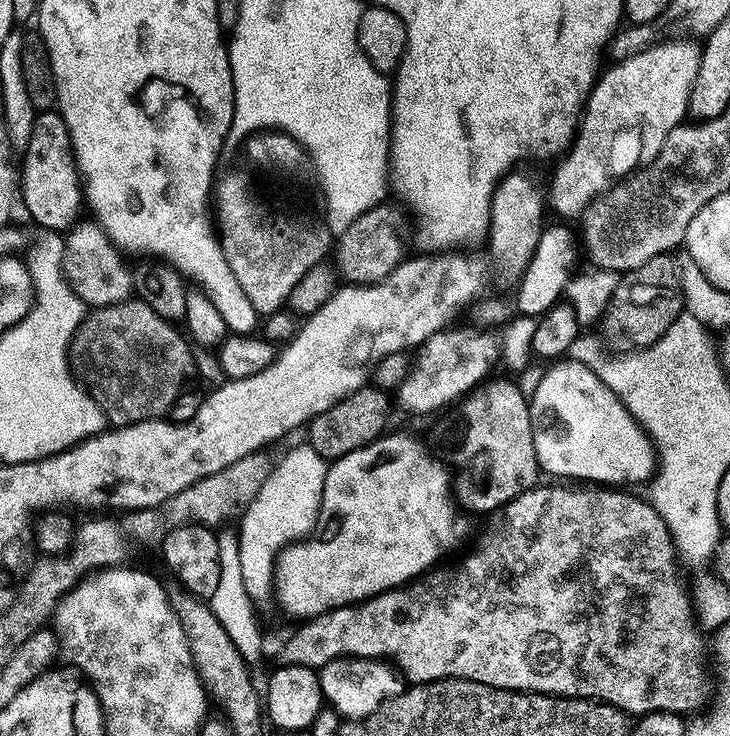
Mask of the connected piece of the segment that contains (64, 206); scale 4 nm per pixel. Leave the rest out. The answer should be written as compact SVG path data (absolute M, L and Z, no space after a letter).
M40 110L34 118L34 130L30 133L30 142L26 142L26 150L22 153L18 164L18 196L24 199L24 208L32 215L32 220L41 229L49 232L67 233L77 221L81 219L80 207L85 207L84 185L80 169L76 166L76 155L72 149L70 130L66 122L60 117L59 111Z

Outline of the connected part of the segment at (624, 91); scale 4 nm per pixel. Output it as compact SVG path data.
M692 38L680 39L682 40L668 40L665 44L653 43L640 53L613 63L613 68L597 79L592 93L588 95L588 102L580 118L580 127L572 137L572 144L555 165L557 168L556 177L552 180L552 200L550 196L551 211L553 208L560 216L579 217L593 199L625 177L631 176L636 169L649 164L661 150L666 136L675 127L685 123L690 90L694 86L694 78L698 78L701 45Z

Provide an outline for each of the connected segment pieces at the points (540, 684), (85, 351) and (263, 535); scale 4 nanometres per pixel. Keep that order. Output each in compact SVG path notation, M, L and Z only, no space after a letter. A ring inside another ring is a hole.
M525 486L517 490L514 494L510 494L506 498L494 502L489 508L483 508L482 511L475 513L474 520L476 525L472 528L472 533L469 534L468 540L464 540L460 544L460 557L452 556L449 560L445 558L436 558L426 564L421 564L408 575L403 576L402 579L396 580L393 584L382 586L378 590L374 590L374 594L370 594L366 598L362 598L353 604L342 606L338 610L330 610L330 614L322 614L322 618L314 618L309 624L302 624L299 628L293 628L287 633L288 636L281 644L276 644L267 649L263 653L263 667L268 667L268 670L275 670L287 663L305 663L308 665L318 666L323 669L334 656L339 654L359 654L364 659L391 659L395 660L399 668L404 672L407 681L433 680L436 677L444 676L459 676L469 679L485 681L485 683L492 683L501 687L511 687L518 690L537 690L565 695L586 696L590 698L600 699L604 702L610 702L626 710L628 713L635 716L638 713L646 713L651 710L670 710L677 714L683 714L688 710L694 710L697 706L702 706L703 701L707 697L709 688L708 671L705 668L705 654L704 649L706 645L705 637L700 631L697 624L697 617L694 613L691 595L689 594L687 585L684 586L678 574L678 555L674 546L672 533L662 520L660 514L654 507L649 506L647 503L635 504L632 500L627 500L624 496L611 496L608 492L592 492L587 496L584 490L569 490L567 487L561 488L532 488L533 486Z
M139 298L93 307L74 324L64 339L63 358L68 378L91 400L98 402L98 406L102 406L102 410L106 410L113 421L131 422L163 417L166 406L170 406L170 402L174 402L178 394L189 391L196 386L192 384L200 384L202 380L195 358L196 347L188 341L187 335L181 329L179 332L176 328L179 327L165 322Z
M307 442L299 443L280 461L277 459L273 463L270 474L256 491L248 508L244 509L244 525L239 526L238 533L241 562L249 577L263 577L267 573L272 548L278 542L278 538L282 538L282 534L294 531L295 528L304 528L314 514L314 506L318 506L326 461Z

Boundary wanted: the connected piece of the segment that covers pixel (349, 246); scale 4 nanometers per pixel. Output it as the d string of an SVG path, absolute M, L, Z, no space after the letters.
M388 203L375 204L366 210L366 214L354 218L354 222L350 222L350 227L343 234L335 237L334 267L341 281L349 284L377 284L405 259L407 252L404 251L408 244L410 248L410 220L403 207Z

